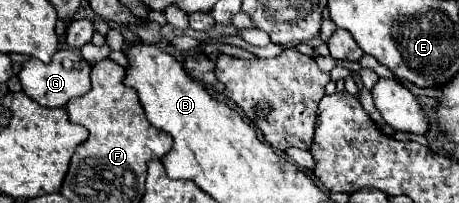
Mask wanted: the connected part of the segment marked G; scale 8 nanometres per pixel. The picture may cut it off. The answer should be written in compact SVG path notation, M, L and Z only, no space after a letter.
M60 49L54 53L50 63L28 59L18 73L22 91L42 107L64 107L70 99L84 95L90 89L90 65L82 59L76 49Z

